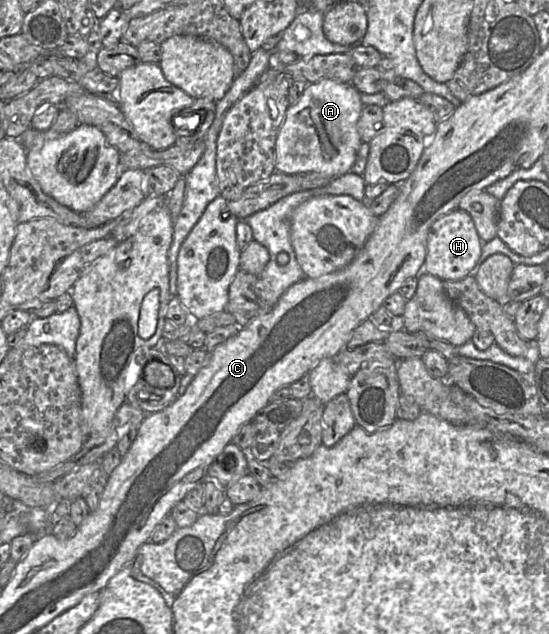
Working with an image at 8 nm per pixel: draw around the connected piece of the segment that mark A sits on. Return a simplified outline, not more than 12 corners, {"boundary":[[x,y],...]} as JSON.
{"boundary":[[321,79],[286,111],[275,172],[351,171],[364,104]]}

